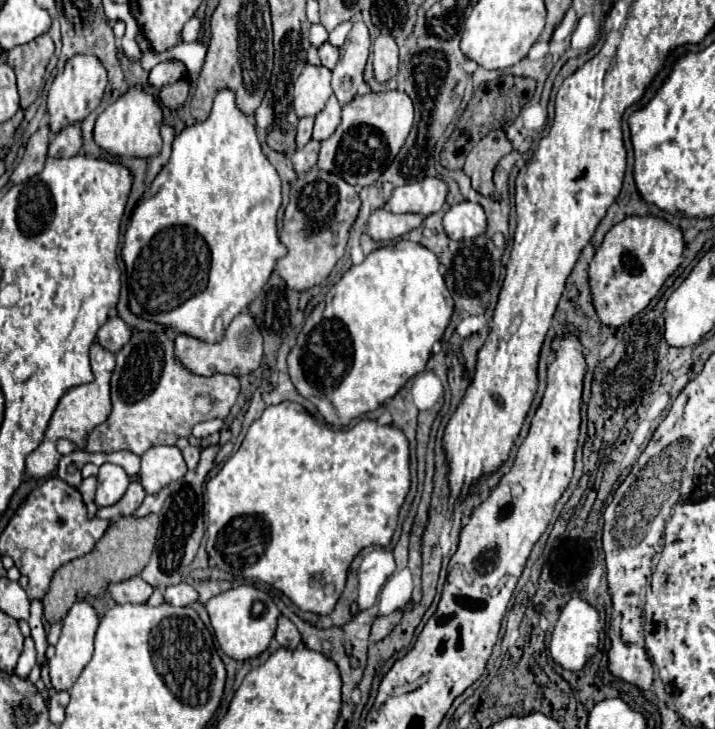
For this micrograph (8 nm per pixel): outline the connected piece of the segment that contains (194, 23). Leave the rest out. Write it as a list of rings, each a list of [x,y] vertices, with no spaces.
[[[193,16],[193,18],[185,24],[185,28],[183,28],[183,32],[181,32],[181,40],[183,40],[183,42],[193,42],[193,40],[197,40],[199,28],[201,28],[201,24],[199,24],[199,20]]]

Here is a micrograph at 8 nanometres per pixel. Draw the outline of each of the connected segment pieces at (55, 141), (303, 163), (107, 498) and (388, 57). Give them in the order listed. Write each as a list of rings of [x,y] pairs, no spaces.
[[[69,124],[61,132],[53,134],[49,144],[49,156],[75,156],[83,146],[83,132],[79,124]]]
[[[309,140],[303,148],[299,148],[293,156],[293,168],[297,174],[307,172],[307,168],[313,168],[317,164],[317,154],[319,154],[321,142],[319,140]]]
[[[103,464],[97,474],[95,504],[97,506],[113,506],[125,494],[127,486],[129,486],[129,476],[121,466]]]
[[[381,34],[373,42],[373,70],[379,82],[387,82],[397,74],[399,48],[391,34]]]

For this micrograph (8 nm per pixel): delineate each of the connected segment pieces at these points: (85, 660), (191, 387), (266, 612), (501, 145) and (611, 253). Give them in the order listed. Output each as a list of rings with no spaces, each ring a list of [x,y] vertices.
[[[85,600],[75,602],[73,608],[63,618],[63,632],[61,632],[59,642],[55,644],[57,652],[49,662],[49,676],[51,676],[51,684],[55,690],[69,690],[73,686],[73,682],[77,680],[77,676],[81,674],[81,670],[89,664],[89,660],[93,656],[93,638],[95,638],[97,626],[99,626],[99,614]]]
[[[133,330],[131,340],[117,352],[117,366],[113,370],[111,378],[111,400],[113,410],[109,418],[95,426],[95,430],[89,434],[85,452],[117,452],[117,450],[129,450],[137,456],[143,456],[145,450],[157,444],[175,444],[177,438],[191,436],[191,428],[203,420],[221,418],[229,414],[231,406],[235,404],[239,394],[239,378],[231,374],[213,374],[213,376],[199,376],[187,370],[181,360],[175,356],[175,342],[163,332],[139,332]]]
[[[247,584],[213,596],[205,604],[205,608],[209,612],[211,626],[215,630],[219,648],[233,660],[251,660],[251,658],[261,656],[269,648],[271,638],[275,636],[277,618],[281,616],[281,612],[277,610],[269,594],[265,594],[259,588],[247,586]]]
[[[493,130],[481,142],[467,154],[467,160],[463,164],[463,172],[471,178],[471,186],[483,194],[493,194],[493,170],[497,162],[513,150],[511,142],[507,140],[503,130]]]
[[[629,216],[615,224],[589,264],[589,286],[601,324],[619,328],[647,308],[665,280],[681,266],[683,250],[683,232],[661,218]]]

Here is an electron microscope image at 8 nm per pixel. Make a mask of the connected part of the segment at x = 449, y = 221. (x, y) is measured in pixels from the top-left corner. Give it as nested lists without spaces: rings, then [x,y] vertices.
[[[461,202],[449,208],[443,218],[443,226],[449,238],[463,240],[463,238],[477,238],[485,234],[487,220],[485,212],[475,202]]]

